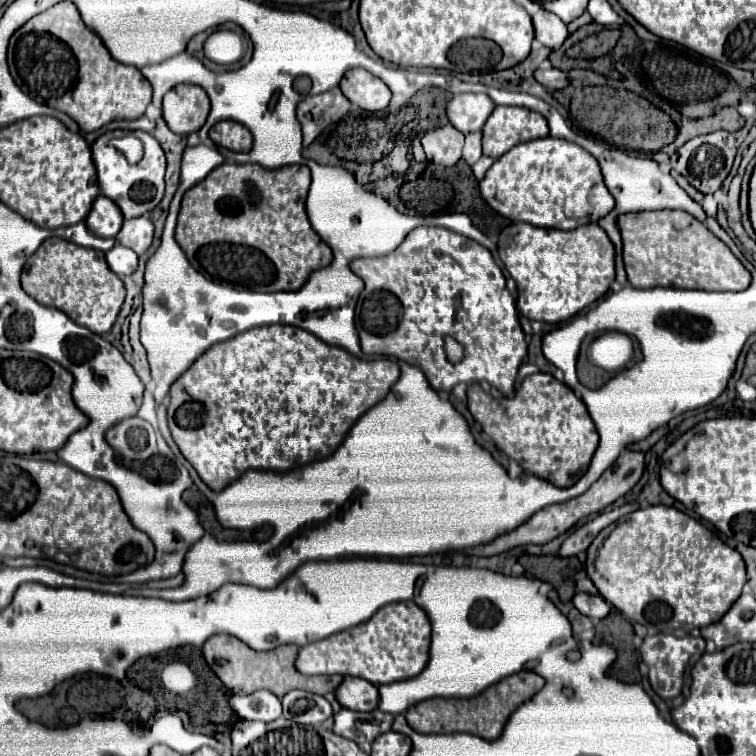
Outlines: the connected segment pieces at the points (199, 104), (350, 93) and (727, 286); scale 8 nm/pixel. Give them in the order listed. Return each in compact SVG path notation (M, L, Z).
M178 84L164 96L164 120L176 134L198 132L210 112L210 100L200 86Z
M352 68L344 74L340 82L344 96L368 112L384 110L390 104L390 88L364 68Z
M654 210L654 212L630 212L618 218L622 242L624 242L624 264L628 282L634 288L654 288L654 286L672 286L672 288L694 288L694 290L746 290L752 282L750 272L744 264L732 254L732 250L716 238L706 224L698 222L694 216L682 210Z

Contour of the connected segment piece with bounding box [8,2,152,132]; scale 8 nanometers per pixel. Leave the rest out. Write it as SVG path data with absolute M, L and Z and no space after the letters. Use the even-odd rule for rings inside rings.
M58 2L18 28L18 32L14 32L10 38L8 64L14 82L24 94L32 96L38 104L46 102L50 108L66 112L78 122L82 132L94 132L112 120L136 120L152 102L150 82L140 74L138 68L120 64L110 56L100 36L86 28L78 8L72 2Z

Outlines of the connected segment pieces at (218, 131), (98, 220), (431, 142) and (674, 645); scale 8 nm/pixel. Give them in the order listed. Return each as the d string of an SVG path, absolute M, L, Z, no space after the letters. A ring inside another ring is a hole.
M222 120L212 126L210 140L216 146L228 148L232 152L248 152L252 148L252 134L234 120Z
M98 196L94 200L94 206L90 208L90 214L86 216L88 230L102 238L114 238L120 232L122 222L124 222L122 212L106 196Z
M446 124L442 128L426 132L422 136L422 146L428 160L442 166L454 166L462 156L464 134L454 126Z
M656 634L656 636L646 636L644 644L640 648L640 656L648 666L648 676L650 676L650 684L654 688L654 692L664 698L676 698L682 694L684 688L684 670L686 664L690 662L690 658L694 654L703 654L705 652L706 640L701 636L693 637L686 635L684 638L678 638L674 634Z

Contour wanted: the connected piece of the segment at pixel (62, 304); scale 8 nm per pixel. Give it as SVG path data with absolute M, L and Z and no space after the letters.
M48 238L22 270L22 288L36 302L66 312L74 322L86 326L94 334L110 332L126 290L122 280L108 268L104 252L82 248L62 238Z

